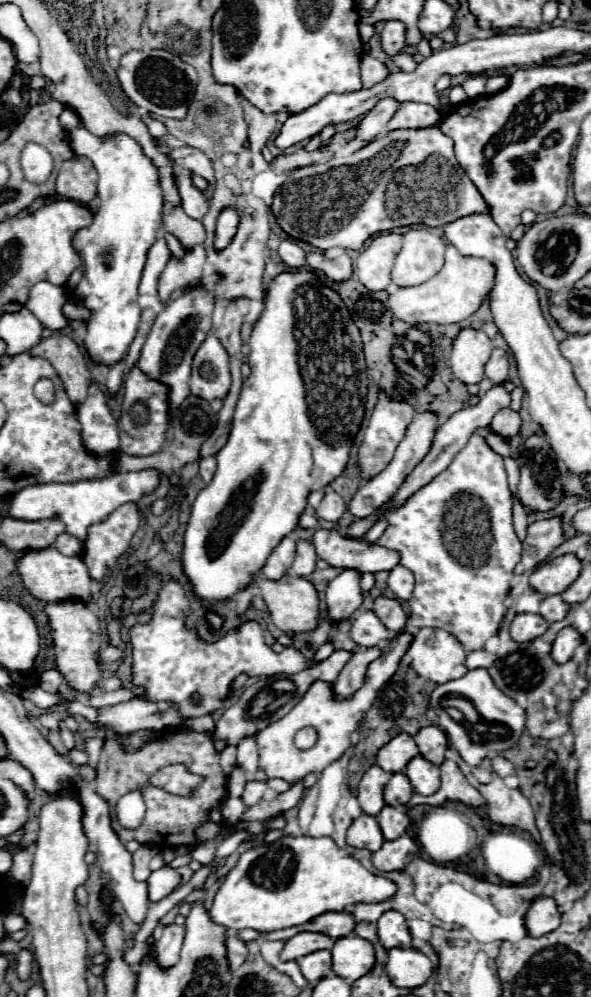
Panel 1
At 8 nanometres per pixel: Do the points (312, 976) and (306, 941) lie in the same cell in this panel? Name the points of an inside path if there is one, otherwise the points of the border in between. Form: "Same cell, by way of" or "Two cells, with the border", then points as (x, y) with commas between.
Two cells, with the border (297, 961), (299, 958), (301, 958), (301, 956), (306, 956), (307, 954), (311, 954), (311, 952), (317, 952), (317, 950), (327, 949), (331, 951)

